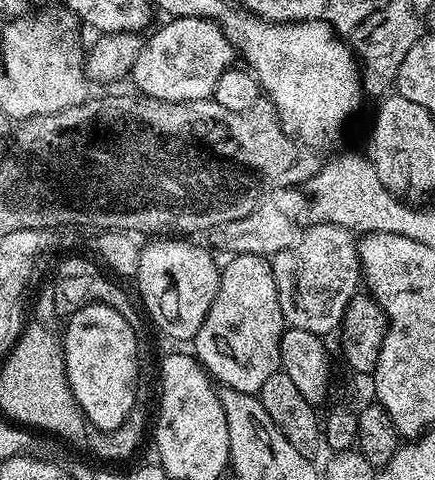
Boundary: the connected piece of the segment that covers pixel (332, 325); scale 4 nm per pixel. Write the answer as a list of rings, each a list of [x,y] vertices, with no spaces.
[[[314,222],[312,226],[302,230],[295,245],[272,256],[273,276],[279,293],[279,309],[286,324],[329,337],[340,328],[351,297],[358,294],[362,286],[361,258],[354,232],[326,223]]]

